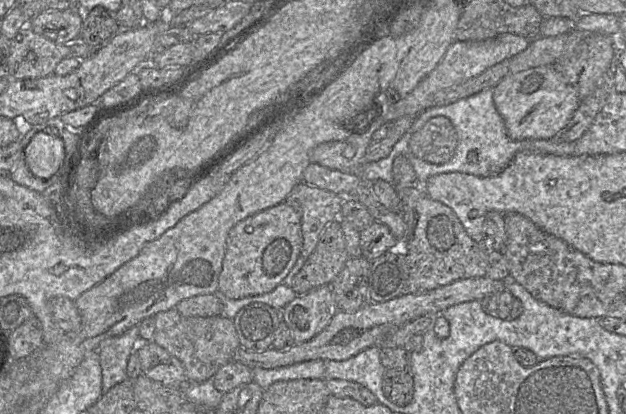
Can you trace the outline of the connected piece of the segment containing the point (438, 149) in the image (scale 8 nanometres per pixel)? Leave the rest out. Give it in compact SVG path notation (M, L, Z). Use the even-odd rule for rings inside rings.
M445 116L428 120L411 136L409 142L410 150L417 158L432 164L448 162L453 157L457 144L457 132Z

